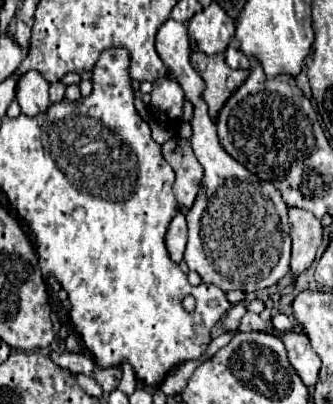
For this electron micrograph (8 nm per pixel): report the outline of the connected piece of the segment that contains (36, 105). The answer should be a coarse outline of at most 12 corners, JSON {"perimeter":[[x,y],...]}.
{"perimeter":[[28,71],[16,99],[26,117],[50,107],[46,79]]}

